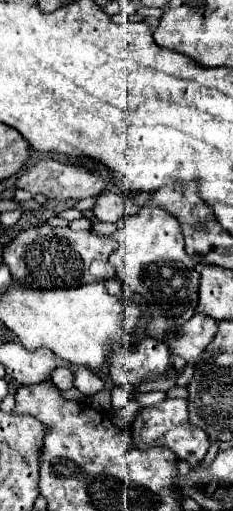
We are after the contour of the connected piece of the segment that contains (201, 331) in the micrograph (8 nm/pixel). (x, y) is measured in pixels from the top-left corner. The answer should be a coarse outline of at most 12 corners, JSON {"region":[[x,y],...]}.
{"region":[[195,313],[167,335],[171,353],[195,363],[217,331],[217,321]]}

